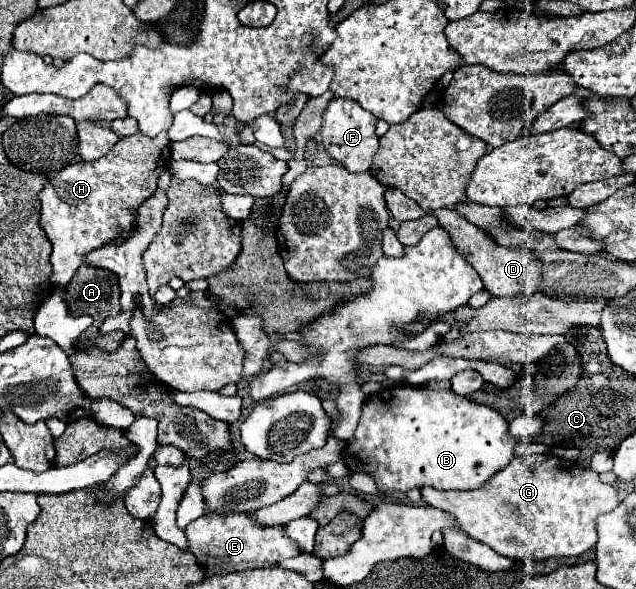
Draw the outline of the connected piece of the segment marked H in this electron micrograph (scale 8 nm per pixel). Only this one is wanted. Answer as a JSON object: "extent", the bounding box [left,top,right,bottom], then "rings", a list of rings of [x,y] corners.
{"extent":[40,131,170,287],"rings":[[[166,131],[148,137],[132,135],[122,137],[112,151],[92,163],[68,165],[40,191],[40,227],[52,241],[52,283],[56,287],[66,287],[76,269],[82,265],[86,253],[114,243],[120,231],[132,227],[132,211],[138,209],[154,191],[158,177],[168,169],[170,161],[170,141]]]}

